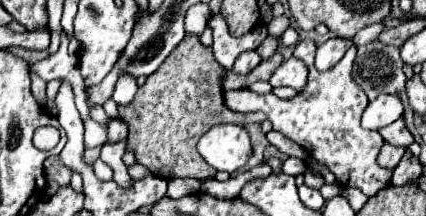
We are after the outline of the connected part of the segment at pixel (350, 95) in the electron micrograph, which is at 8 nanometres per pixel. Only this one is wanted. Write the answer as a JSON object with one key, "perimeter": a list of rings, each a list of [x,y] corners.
{"perimeter":[[[311,39],[299,41],[295,47],[293,55],[305,61],[305,65],[309,67],[309,79],[305,89],[299,91],[293,99],[283,101],[273,93],[257,95],[249,89],[237,89],[237,91],[225,91],[225,103],[241,113],[263,111],[275,131],[281,131],[285,137],[305,147],[319,163],[327,165],[329,171],[335,175],[337,183],[359,187],[365,195],[371,197],[379,189],[389,185],[391,171],[377,165],[377,155],[383,145],[383,137],[379,135],[379,131],[369,131],[361,127],[361,113],[367,107],[367,95],[351,77],[351,67],[355,61],[357,47],[351,45],[343,55],[343,59],[325,73],[315,69],[313,53],[315,45]]]}

